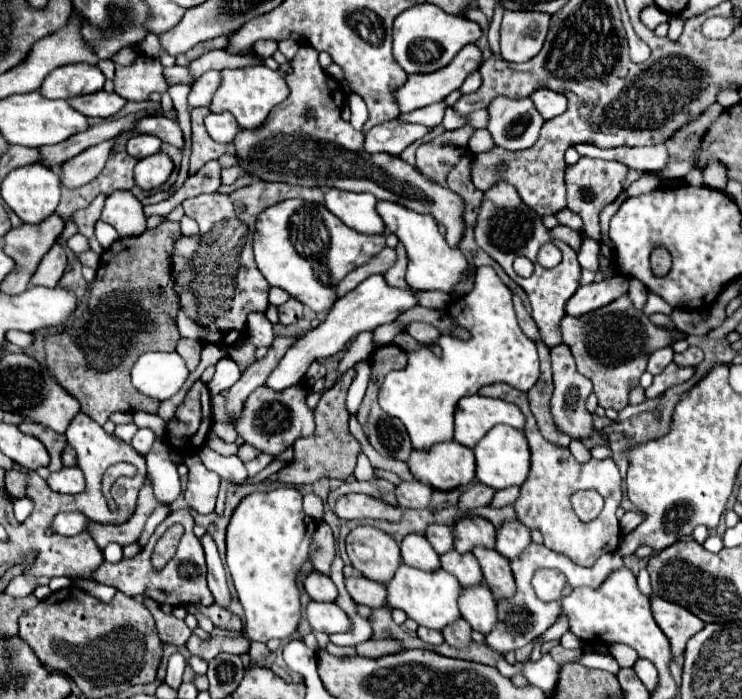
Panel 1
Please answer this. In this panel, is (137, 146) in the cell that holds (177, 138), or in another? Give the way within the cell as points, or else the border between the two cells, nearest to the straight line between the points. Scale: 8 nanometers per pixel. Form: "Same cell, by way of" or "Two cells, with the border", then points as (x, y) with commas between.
Two cells, with the border (127, 141), (133, 138), (133, 136), (139, 134), (150, 134), (156, 136), (157, 138), (160, 138), (164, 143)

